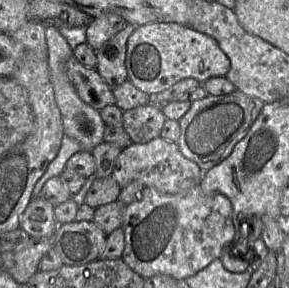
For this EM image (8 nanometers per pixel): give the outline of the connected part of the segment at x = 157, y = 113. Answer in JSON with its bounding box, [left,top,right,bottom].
[122,103,166,143]

